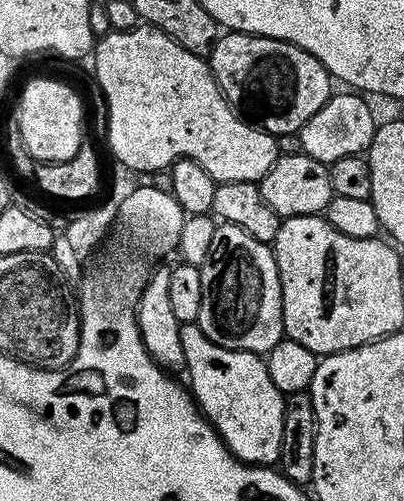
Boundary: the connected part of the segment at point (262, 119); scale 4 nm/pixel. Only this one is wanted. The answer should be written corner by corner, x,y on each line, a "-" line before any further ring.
225,31
218,36
207,60
230,105
264,133
296,134
331,96
331,78
323,63
289,41

